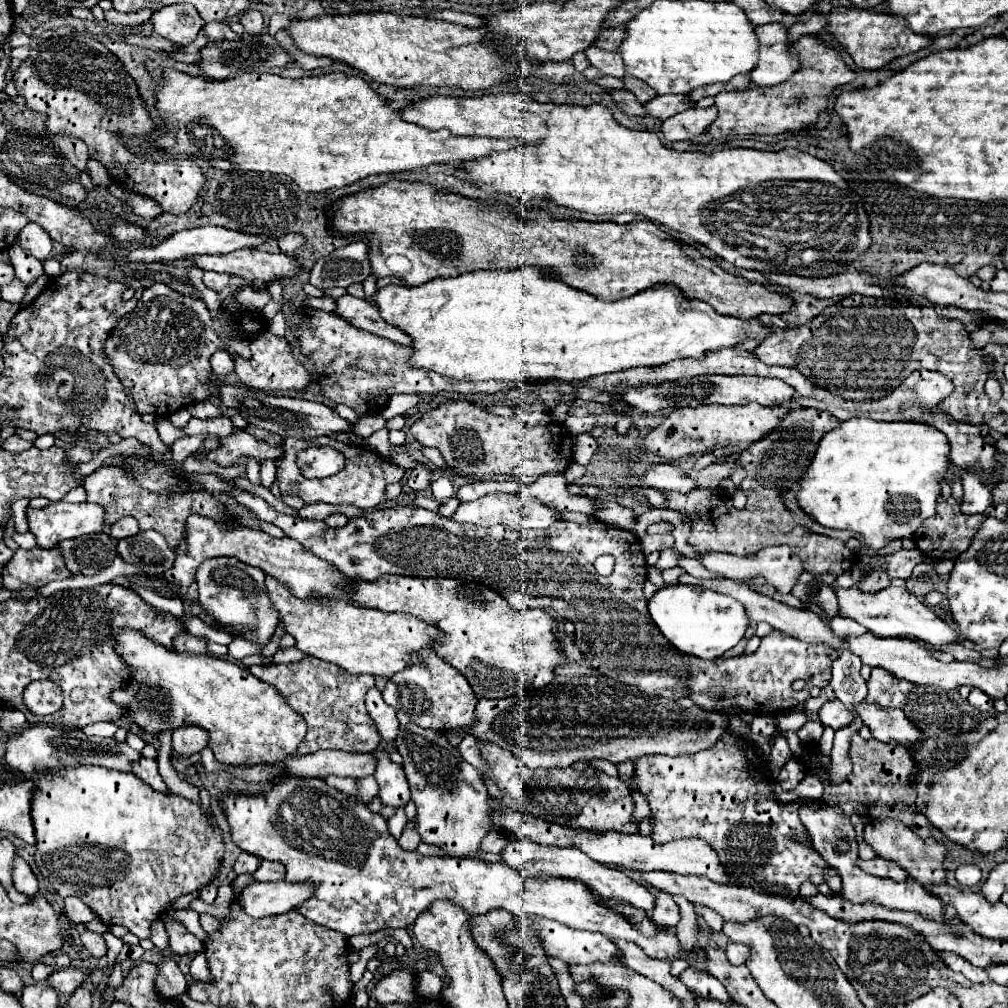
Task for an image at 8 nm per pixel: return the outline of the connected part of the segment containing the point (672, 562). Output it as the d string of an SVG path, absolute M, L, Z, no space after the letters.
M665 548L661 550L661 558L657 562L657 568L659 570L665 570L665 568L673 568L673 566L679 566L679 562L683 560L685 556L677 550L677 548Z

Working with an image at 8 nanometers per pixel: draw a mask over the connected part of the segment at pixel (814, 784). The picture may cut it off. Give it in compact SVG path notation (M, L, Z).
M807 773L794 790L785 791L777 784L773 786L773 790L775 790L775 794L779 794L779 798L783 798L783 802L791 802L797 797L807 797L821 801L824 783L816 776Z

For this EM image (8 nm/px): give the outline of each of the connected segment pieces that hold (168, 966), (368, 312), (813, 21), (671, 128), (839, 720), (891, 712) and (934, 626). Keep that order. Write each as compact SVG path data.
M165 958L159 964L159 974L157 974L157 982L155 984L157 984L159 994L165 994L167 998L181 996L187 990L185 976L183 976L183 972L179 970L179 966L171 958Z
M349 294L337 298L335 314L339 314L341 318L345 318L347 322L351 322L353 326L357 326L365 332L371 332L375 336L387 338L387 340L403 344L403 346L413 346L411 338L403 330L399 330L397 326L389 326L379 316L379 310L373 304L361 300L361 298L355 298L355 296L349 296Z
M803 12L803 14L799 14L799 20L787 30L787 42L793 44L803 34L817 34L825 28L825 24L827 24L825 16L819 16L815 12Z
M689 108L679 112L661 124L661 134L667 142L691 140L697 134L703 134L705 128L715 120L715 108Z
M835 698L835 700L829 700L821 706L819 710L819 720L825 724L825 726L831 726L833 730L839 730L841 726L849 724L851 722L851 712Z
M863 702L857 706L857 712L863 718L863 724L871 728L873 738L879 742L897 742L907 746L925 738L925 732L921 732L899 708L871 706Z
M837 588L837 600L839 600L839 614L849 616L857 620L861 626L865 626L875 636L883 638L899 638L899 636L915 636L919 640L925 640L931 646L951 646L959 644L959 632L957 628L939 618L929 606L925 606L915 594L907 592L905 588L885 588L875 594L865 594L861 590L853 588Z

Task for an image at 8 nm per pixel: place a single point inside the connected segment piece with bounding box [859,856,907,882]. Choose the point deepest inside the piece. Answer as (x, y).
(878, 866)

